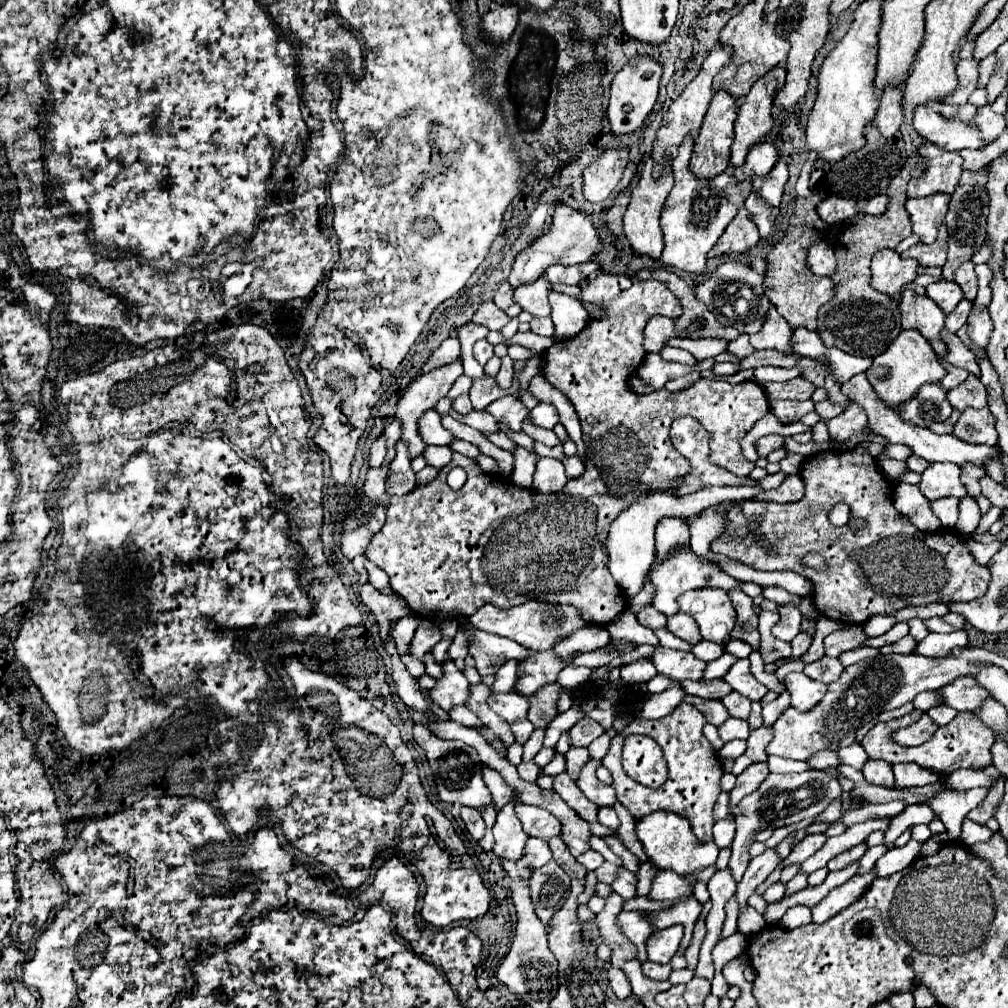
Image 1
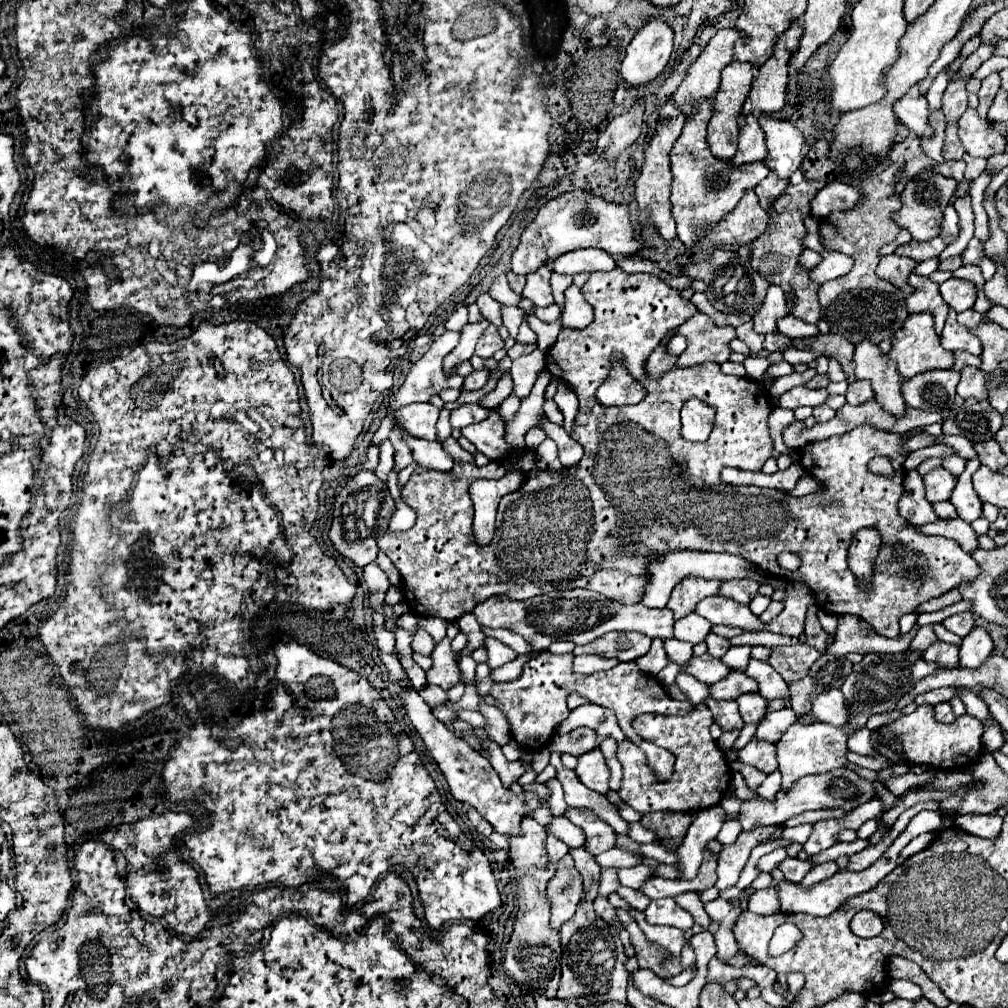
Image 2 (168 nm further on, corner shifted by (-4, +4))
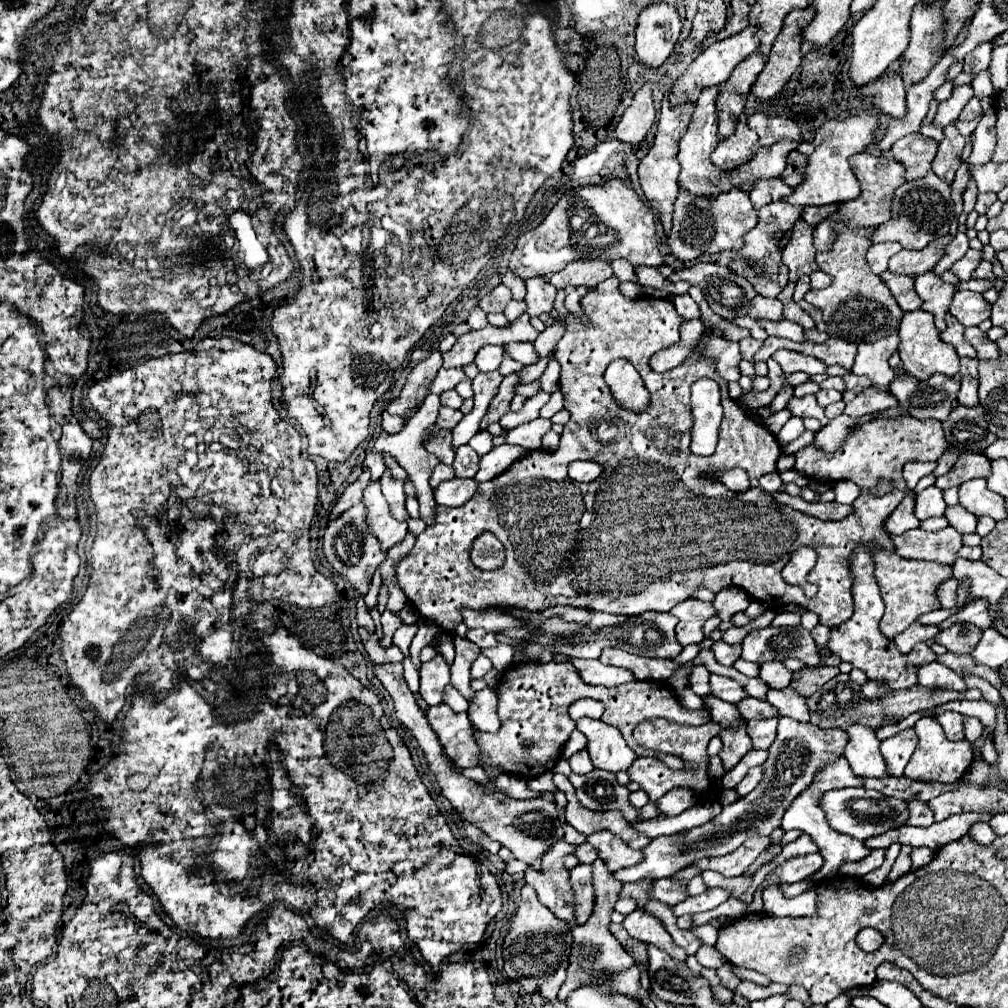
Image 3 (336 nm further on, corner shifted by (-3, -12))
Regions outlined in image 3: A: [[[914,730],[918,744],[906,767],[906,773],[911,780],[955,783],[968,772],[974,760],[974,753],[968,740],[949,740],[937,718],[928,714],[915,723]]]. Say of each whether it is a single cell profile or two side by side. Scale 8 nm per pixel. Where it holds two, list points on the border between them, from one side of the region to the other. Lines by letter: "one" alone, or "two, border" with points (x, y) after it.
A: one

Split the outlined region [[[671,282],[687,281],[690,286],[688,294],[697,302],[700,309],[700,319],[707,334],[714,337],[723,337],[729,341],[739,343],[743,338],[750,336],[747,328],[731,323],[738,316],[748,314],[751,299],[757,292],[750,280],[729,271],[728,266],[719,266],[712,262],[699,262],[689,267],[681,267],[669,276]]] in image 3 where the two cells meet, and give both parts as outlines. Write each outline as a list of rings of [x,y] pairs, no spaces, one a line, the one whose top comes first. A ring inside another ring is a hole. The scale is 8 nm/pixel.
[[[699,262],[689,267],[681,267],[671,273],[669,280],[671,282],[687,281],[693,286],[698,286],[705,293],[707,303],[709,303],[712,311],[728,321],[748,314],[751,299],[757,294],[750,280],[744,276],[733,274],[729,271],[728,266],[719,266],[712,262]]]
[[[690,286],[688,294],[697,302],[700,309],[700,319],[705,326],[707,334],[714,337],[723,337],[729,341],[739,343],[743,338],[750,336],[747,328],[742,328],[725,320],[722,316],[718,316],[707,303],[705,293],[698,286]]]

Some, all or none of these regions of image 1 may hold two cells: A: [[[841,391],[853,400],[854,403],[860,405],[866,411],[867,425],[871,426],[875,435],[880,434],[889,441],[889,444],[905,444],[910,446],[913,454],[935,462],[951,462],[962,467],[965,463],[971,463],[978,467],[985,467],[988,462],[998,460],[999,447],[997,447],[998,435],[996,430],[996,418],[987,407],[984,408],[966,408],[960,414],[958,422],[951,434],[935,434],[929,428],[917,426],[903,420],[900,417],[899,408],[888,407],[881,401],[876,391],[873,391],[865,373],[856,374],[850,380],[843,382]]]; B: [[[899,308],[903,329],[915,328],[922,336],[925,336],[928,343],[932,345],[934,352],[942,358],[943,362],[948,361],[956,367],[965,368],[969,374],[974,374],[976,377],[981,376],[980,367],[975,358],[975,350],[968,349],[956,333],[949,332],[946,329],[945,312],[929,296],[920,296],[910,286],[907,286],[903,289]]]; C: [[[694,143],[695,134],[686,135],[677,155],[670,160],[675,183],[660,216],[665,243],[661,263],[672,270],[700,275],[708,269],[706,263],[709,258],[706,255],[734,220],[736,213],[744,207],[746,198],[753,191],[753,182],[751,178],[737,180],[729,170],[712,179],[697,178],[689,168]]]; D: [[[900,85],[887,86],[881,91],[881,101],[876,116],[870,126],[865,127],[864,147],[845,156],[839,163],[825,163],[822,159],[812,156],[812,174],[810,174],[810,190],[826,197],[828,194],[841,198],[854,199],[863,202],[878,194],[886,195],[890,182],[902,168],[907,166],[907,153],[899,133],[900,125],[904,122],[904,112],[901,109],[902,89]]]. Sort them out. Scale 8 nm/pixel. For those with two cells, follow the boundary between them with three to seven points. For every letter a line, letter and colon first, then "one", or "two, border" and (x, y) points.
A: two, border (950, 434), (970, 443), (996, 445)
B: two, border (944, 326), (939, 331), (941, 341), (946, 348), (942, 358)
C: one
D: two, border (870, 126), (874, 126), (886, 137), (891, 137), (896, 132), (898, 133)

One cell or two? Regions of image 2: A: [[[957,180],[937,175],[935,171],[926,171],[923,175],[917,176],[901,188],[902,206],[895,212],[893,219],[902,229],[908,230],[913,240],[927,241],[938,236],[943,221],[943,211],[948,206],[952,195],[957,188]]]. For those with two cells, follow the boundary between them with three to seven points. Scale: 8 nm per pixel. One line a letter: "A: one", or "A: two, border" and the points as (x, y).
A: one

